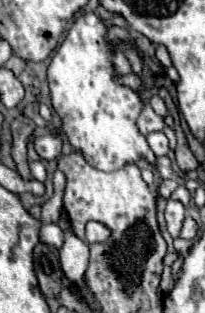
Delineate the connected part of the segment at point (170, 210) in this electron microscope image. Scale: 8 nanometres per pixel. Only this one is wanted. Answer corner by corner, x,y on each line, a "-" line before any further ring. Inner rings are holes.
168,200
166,204
166,226
168,226
168,232
172,238
178,238
180,234
180,228
182,228
182,222
184,222
184,204
178,202
178,200

